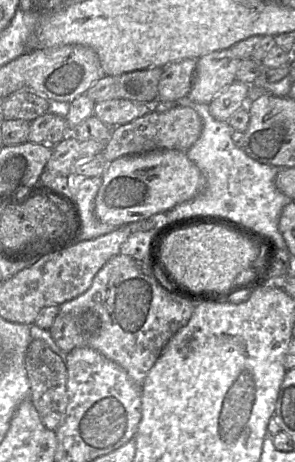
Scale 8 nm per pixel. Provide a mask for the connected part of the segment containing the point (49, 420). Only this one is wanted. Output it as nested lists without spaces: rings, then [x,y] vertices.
[[[36,339],[28,346],[25,366],[30,383],[30,399],[45,428],[56,432],[64,419],[68,405],[68,374],[65,360],[54,353],[45,342]]]

